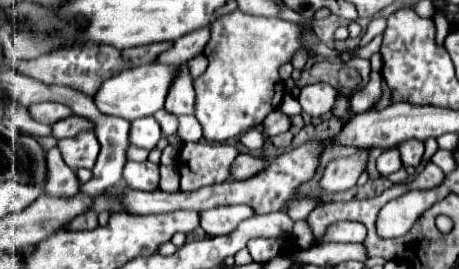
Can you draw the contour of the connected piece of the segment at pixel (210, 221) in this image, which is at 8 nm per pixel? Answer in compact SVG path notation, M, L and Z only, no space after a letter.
M222 205L200 213L200 227L208 235L226 235L238 227L240 221L250 219L254 211L246 205Z

